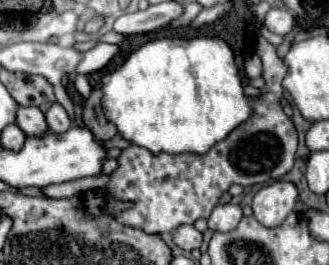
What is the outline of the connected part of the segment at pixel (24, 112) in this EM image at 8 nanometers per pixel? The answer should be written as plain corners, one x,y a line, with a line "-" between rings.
18,105
16,125
26,135
44,135
46,129
48,129
46,121
44,121
44,113
38,107
22,107
22,105

